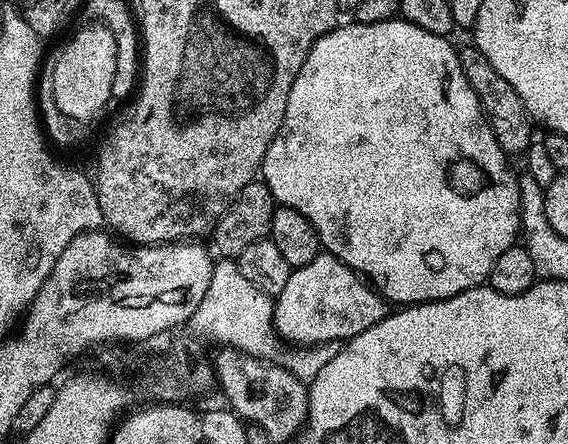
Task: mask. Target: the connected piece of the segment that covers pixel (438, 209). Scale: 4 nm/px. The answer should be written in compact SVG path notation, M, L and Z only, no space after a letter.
M401 16L376 24L354 22L349 25L335 26L324 36L320 36L316 44L312 44L288 92L288 108L284 112L282 127L262 161L261 181L266 183L279 207L300 212L309 220L325 253L343 262L367 283L373 284L387 303L398 302L394 304L403 307L420 302L439 302L474 286L483 285L489 279L496 260L500 260L500 256L504 256L504 252L508 252L519 241L522 194L518 191L517 180L510 175L510 166L506 163L509 162L508 156L500 148L489 122L486 121L476 92L472 92L468 84L459 51L450 47L449 37L424 32L424 28L416 28L416 24L407 22Z

